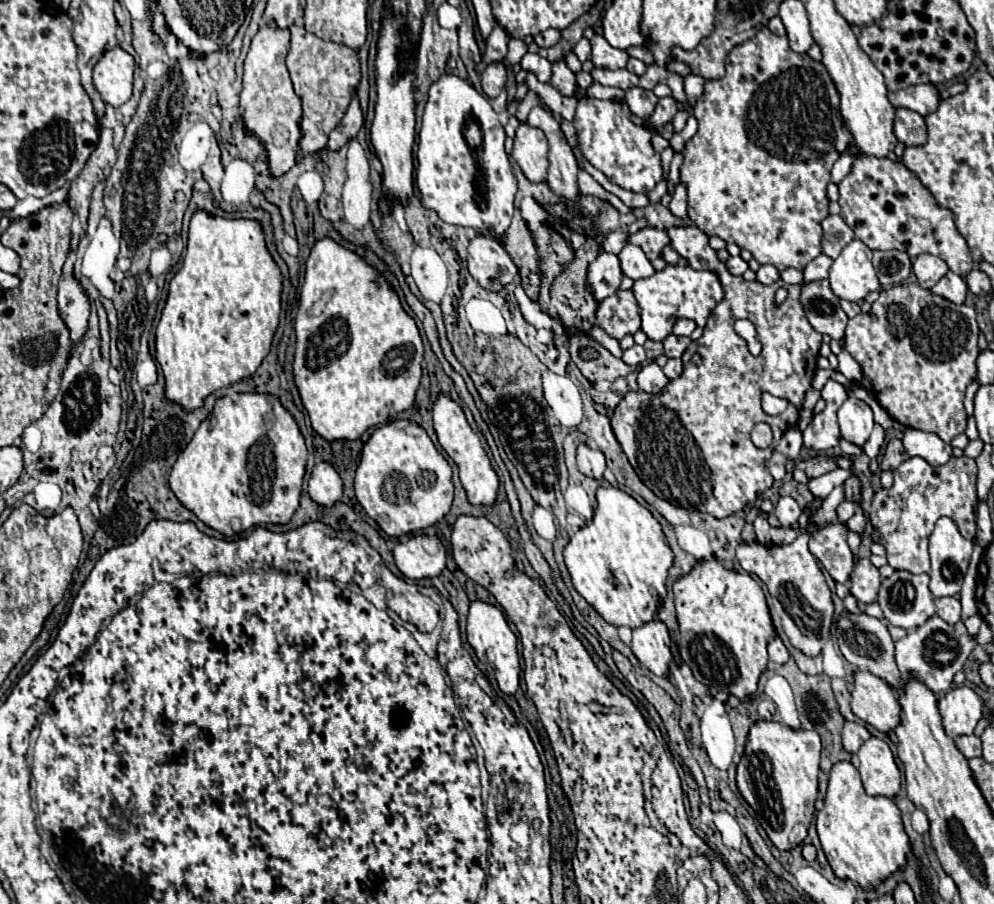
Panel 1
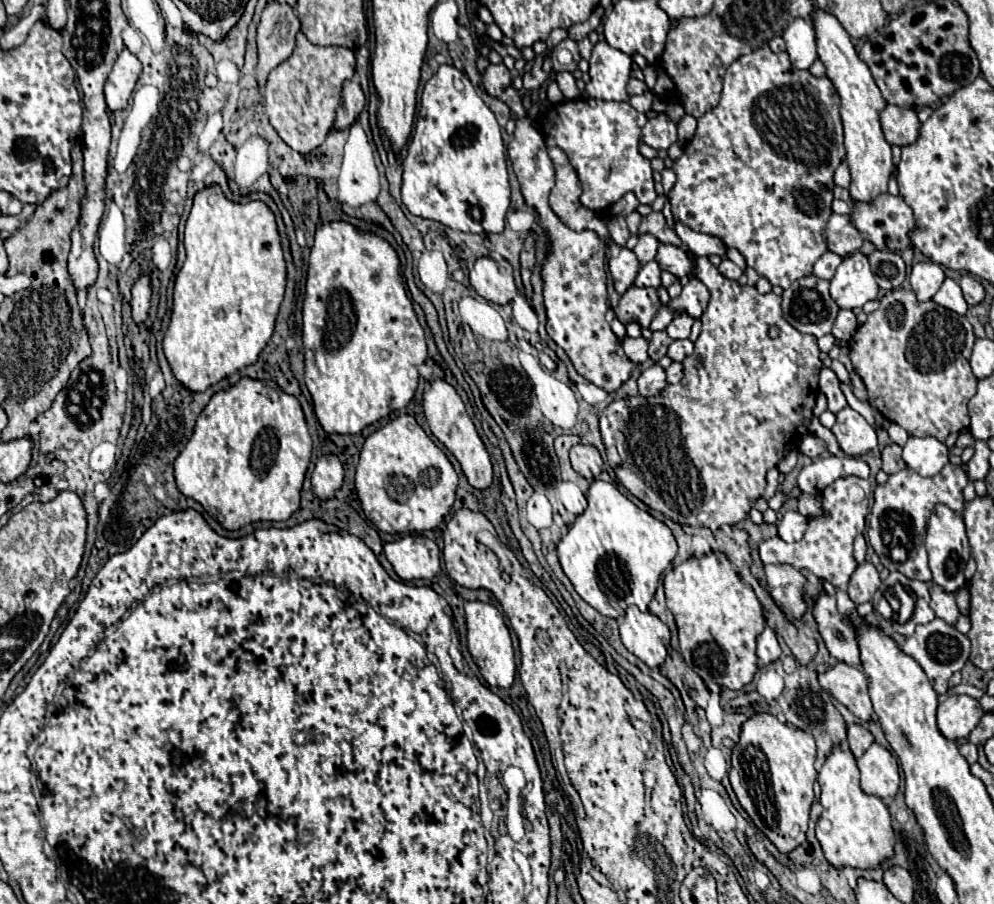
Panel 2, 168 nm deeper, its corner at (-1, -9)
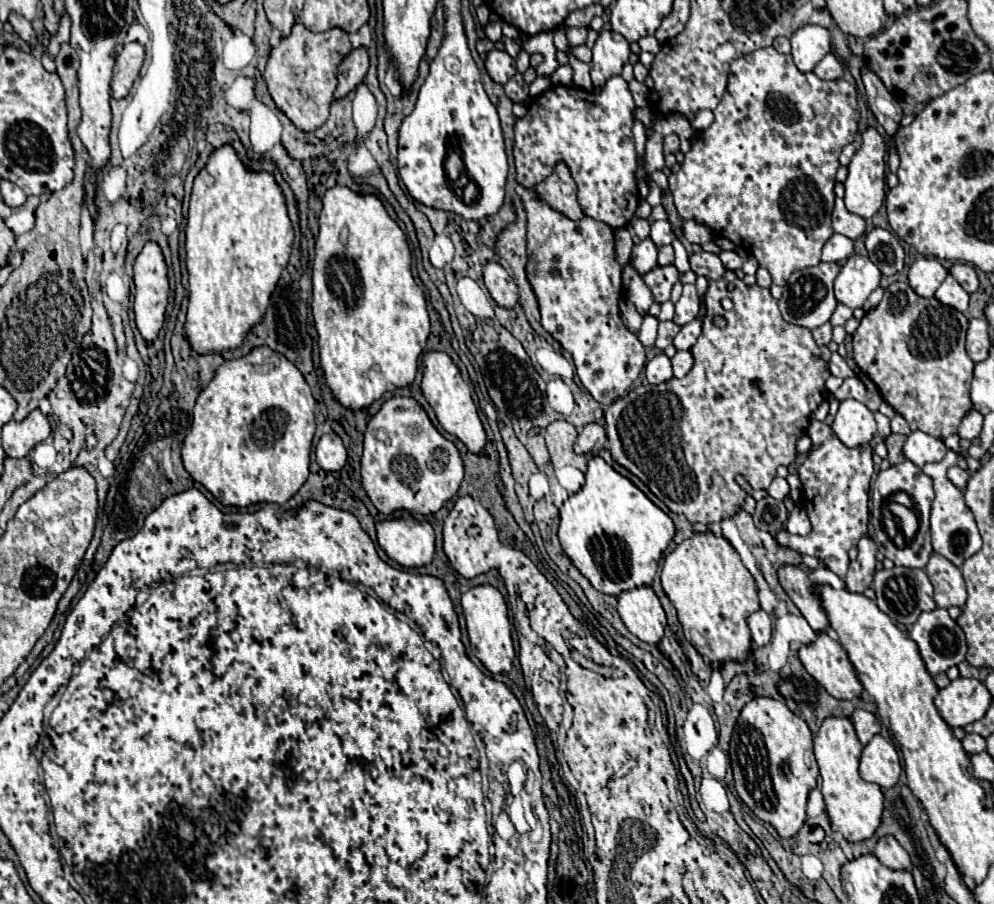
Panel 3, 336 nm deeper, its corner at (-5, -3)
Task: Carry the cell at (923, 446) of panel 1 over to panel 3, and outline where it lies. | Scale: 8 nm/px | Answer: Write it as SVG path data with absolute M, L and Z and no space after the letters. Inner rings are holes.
M915 430L907 436L903 452L905 452L907 460L911 460L919 468L923 468L927 462L941 462L947 454L947 446L941 438Z

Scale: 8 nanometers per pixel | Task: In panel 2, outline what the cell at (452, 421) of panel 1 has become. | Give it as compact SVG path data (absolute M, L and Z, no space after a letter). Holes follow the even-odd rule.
M439 378L433 380L423 392L423 410L425 410L425 418L427 418L427 424L433 432L433 436L439 438L439 442L445 444L445 448L459 460L469 484L475 488L491 486L493 470L491 470L489 454L485 450L483 440L477 434L475 424L471 422L469 414L465 412L465 404L463 404L461 396L457 394L457 390L451 384L447 384L445 380L439 380Z

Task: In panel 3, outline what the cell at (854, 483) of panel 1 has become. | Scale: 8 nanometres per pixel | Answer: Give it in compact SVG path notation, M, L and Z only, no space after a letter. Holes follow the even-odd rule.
M813 420L807 428L811 436L813 448L807 454L807 460L799 468L799 478L803 482L803 506L811 520L811 534L809 536L791 536L789 532L775 534L777 544L783 548L795 550L799 554L809 554L821 560L837 576L845 576L849 568L849 550L867 534L869 526L869 484L873 476L873 460L871 460L871 446L857 446L847 448L835 432L819 420Z

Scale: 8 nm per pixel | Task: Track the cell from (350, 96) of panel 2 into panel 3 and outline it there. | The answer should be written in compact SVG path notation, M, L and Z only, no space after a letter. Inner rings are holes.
M355 48L339 66L339 86L335 90L335 100L345 98L349 92L357 90L357 86L365 80L369 70L369 56L367 50Z

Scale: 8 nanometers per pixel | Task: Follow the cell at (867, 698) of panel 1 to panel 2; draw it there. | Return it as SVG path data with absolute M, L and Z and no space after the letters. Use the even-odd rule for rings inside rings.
M831 662L827 670L817 674L817 680L825 692L829 692L835 700L847 706L857 718L865 722L873 718L867 678L857 666L845 662Z

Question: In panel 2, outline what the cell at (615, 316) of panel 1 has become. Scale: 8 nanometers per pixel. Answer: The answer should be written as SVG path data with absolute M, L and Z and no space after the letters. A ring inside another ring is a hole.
M631 286L619 300L615 308L615 316L623 322L629 324L631 320L637 320L643 328L651 324L655 318L655 312L659 310L659 294L657 288L637 288Z

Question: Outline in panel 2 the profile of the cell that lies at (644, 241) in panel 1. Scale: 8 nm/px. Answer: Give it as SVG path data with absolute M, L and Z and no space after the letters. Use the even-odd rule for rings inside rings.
M661 244L655 260L659 262L661 270L667 270L677 278L685 278L695 272L695 260L685 250L671 244Z

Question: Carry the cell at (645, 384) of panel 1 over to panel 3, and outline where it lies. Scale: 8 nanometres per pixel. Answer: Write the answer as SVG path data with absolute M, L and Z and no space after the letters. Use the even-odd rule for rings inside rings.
M657 354L651 362L647 362L647 380L649 384L663 384L673 378L671 360L665 354Z

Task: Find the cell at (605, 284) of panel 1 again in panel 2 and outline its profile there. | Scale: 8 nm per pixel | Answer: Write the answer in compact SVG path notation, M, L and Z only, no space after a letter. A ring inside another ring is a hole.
M621 248L617 258L609 258L609 270L613 276L615 290L619 294L623 294L629 286L633 286L637 274L639 274L639 268L641 268L641 264L639 264L635 252L629 248Z

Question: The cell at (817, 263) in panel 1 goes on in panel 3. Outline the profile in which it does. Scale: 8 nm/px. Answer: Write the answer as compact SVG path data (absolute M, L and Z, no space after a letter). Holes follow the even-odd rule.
M833 234L827 240L827 244L823 246L821 260L843 264L851 254L853 254L853 240L849 240L847 236L841 236L841 234Z

